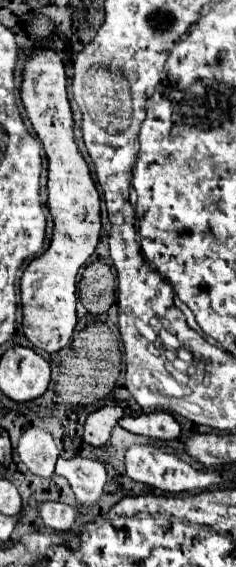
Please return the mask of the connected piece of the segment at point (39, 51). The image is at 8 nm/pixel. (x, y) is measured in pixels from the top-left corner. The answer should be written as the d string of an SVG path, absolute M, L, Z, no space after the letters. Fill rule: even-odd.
M33 48L23 68L21 82L21 102L27 110L39 140L43 142L45 154L49 158L49 200L47 208L55 220L53 240L45 254L35 258L23 278L21 278L21 304L23 304L23 334L35 346L49 354L65 348L77 324L75 304L77 304L77 284L75 276L83 262L93 254L99 234L99 192L91 178L89 166L77 150L73 136L73 114L67 100L67 76L63 58L51 48Z

